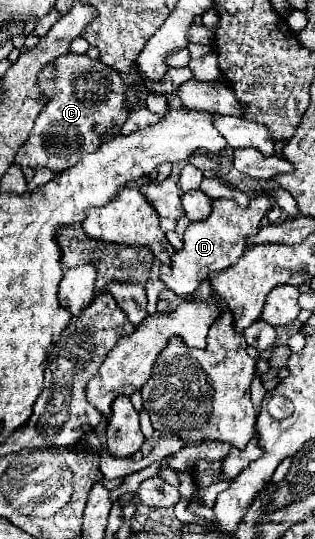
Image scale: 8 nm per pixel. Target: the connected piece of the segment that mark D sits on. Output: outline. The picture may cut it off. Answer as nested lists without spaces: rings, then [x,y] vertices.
[[[255,192],[253,196],[249,196],[249,204],[245,208],[239,206],[231,198],[213,200],[213,204],[211,204],[213,210],[211,210],[209,218],[201,220],[201,222],[191,222],[187,226],[185,236],[183,236],[183,248],[171,256],[173,272],[171,272],[171,276],[163,278],[165,286],[171,288],[177,296],[191,296],[195,292],[195,288],[199,286],[199,282],[209,272],[221,272],[221,270],[229,268],[231,264],[235,264],[247,248],[245,236],[257,234],[261,220],[271,210],[271,206],[273,206],[271,198],[265,192]]]

